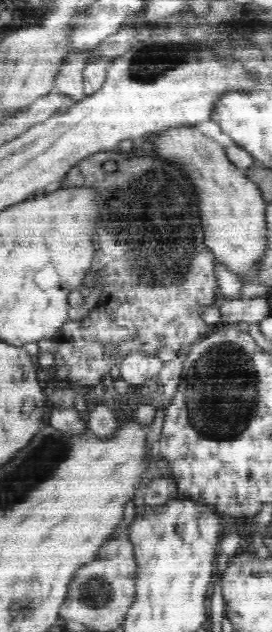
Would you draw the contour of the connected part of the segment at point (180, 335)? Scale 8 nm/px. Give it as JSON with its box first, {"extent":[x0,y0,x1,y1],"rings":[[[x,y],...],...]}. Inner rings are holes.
{"extent":[26,149,225,387],"rings":[[[158,149],[154,151],[154,155],[139,157],[121,157],[119,151],[110,150],[107,155],[92,153],[86,160],[79,161],[69,170],[61,183],[39,189],[27,197],[26,200],[29,201],[36,197],[47,197],[57,189],[83,188],[96,197],[94,203],[99,207],[97,223],[93,223],[91,218],[91,225],[95,225],[91,241],[95,253],[101,257],[93,257],[91,267],[81,281],[83,291],[101,289],[99,301],[84,318],[65,319],[63,325],[59,325],[59,329],[51,335],[58,347],[54,354],[54,365],[68,365],[68,383],[94,387],[132,351],[155,354],[165,347],[182,355],[191,343],[205,337],[212,330],[213,325],[207,316],[225,299],[225,292],[218,282],[217,258],[205,245],[205,235],[201,227],[201,199],[199,193],[193,193],[193,189],[198,189],[193,183],[195,179],[191,178],[185,164],[174,161],[174,157],[162,157]],[[105,157],[117,163],[116,172],[106,173],[98,166]],[[108,343],[115,345],[113,351],[108,351],[103,346]]]}

